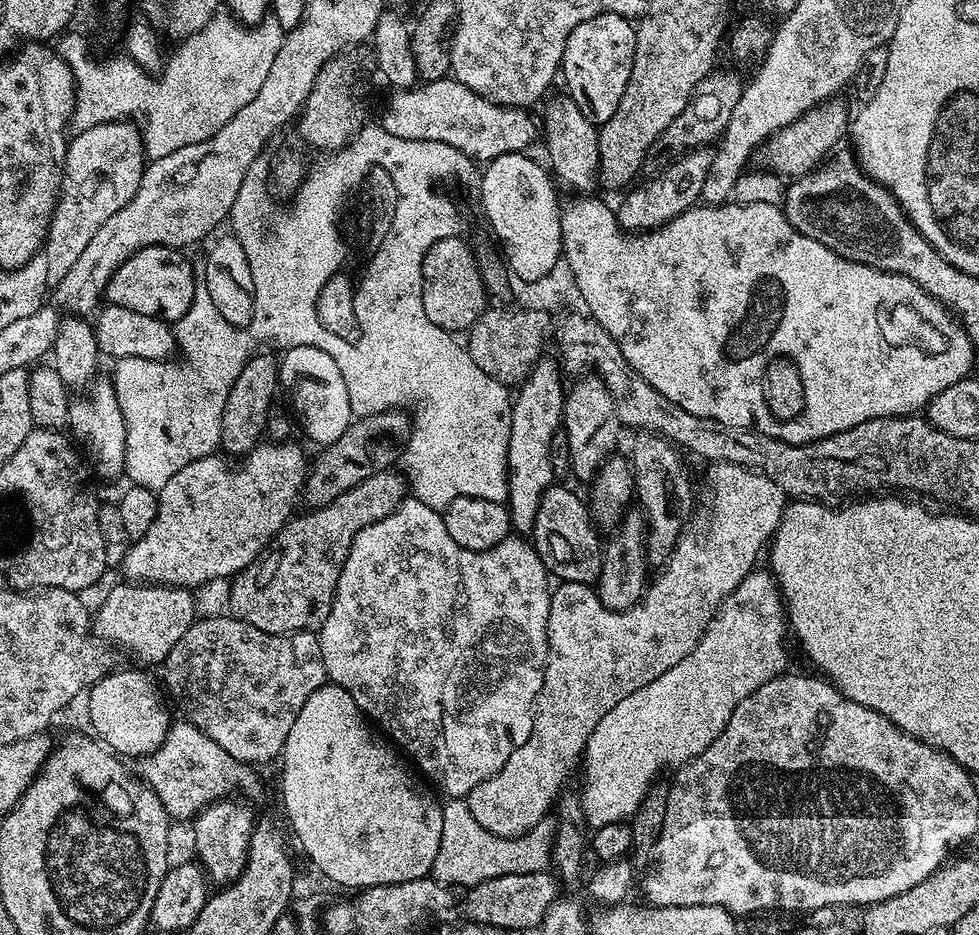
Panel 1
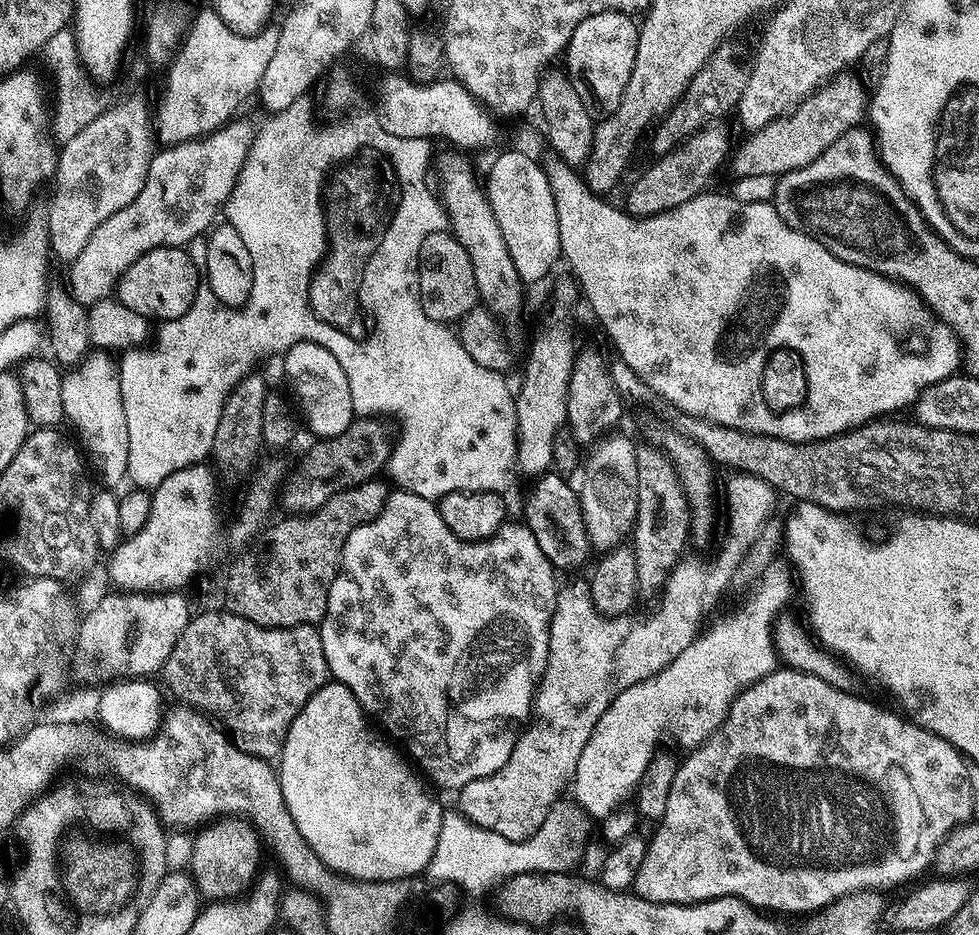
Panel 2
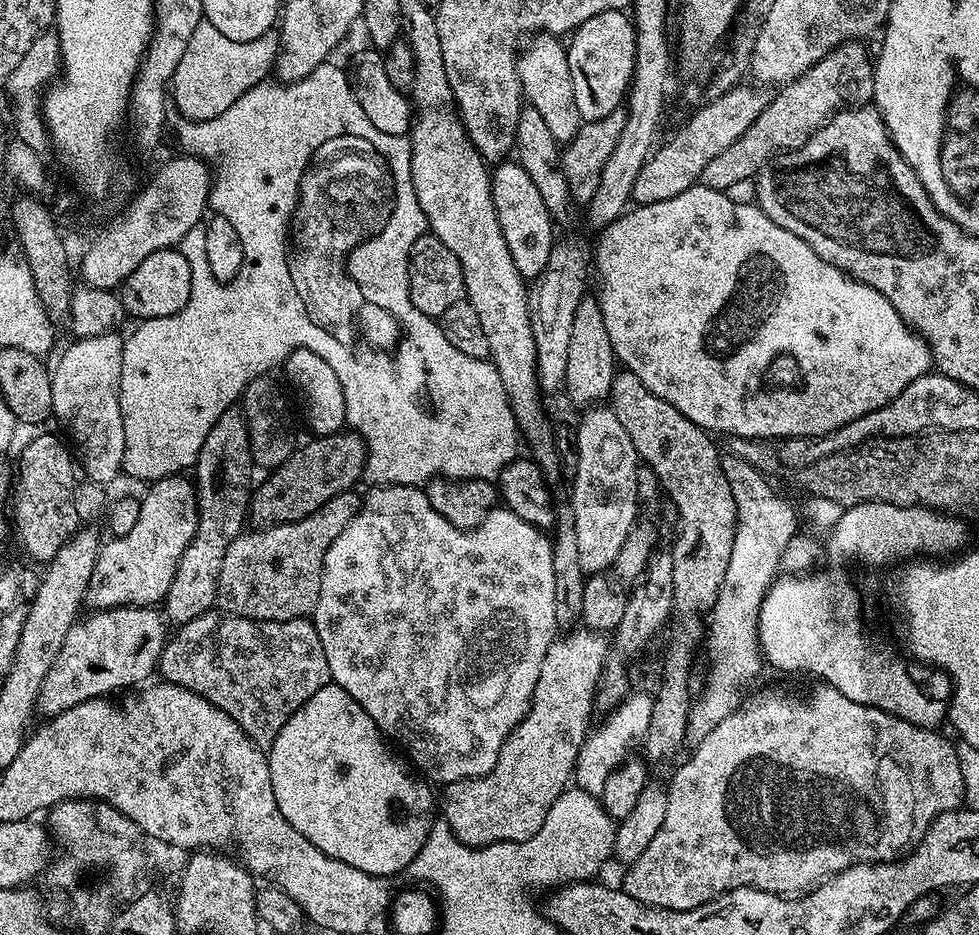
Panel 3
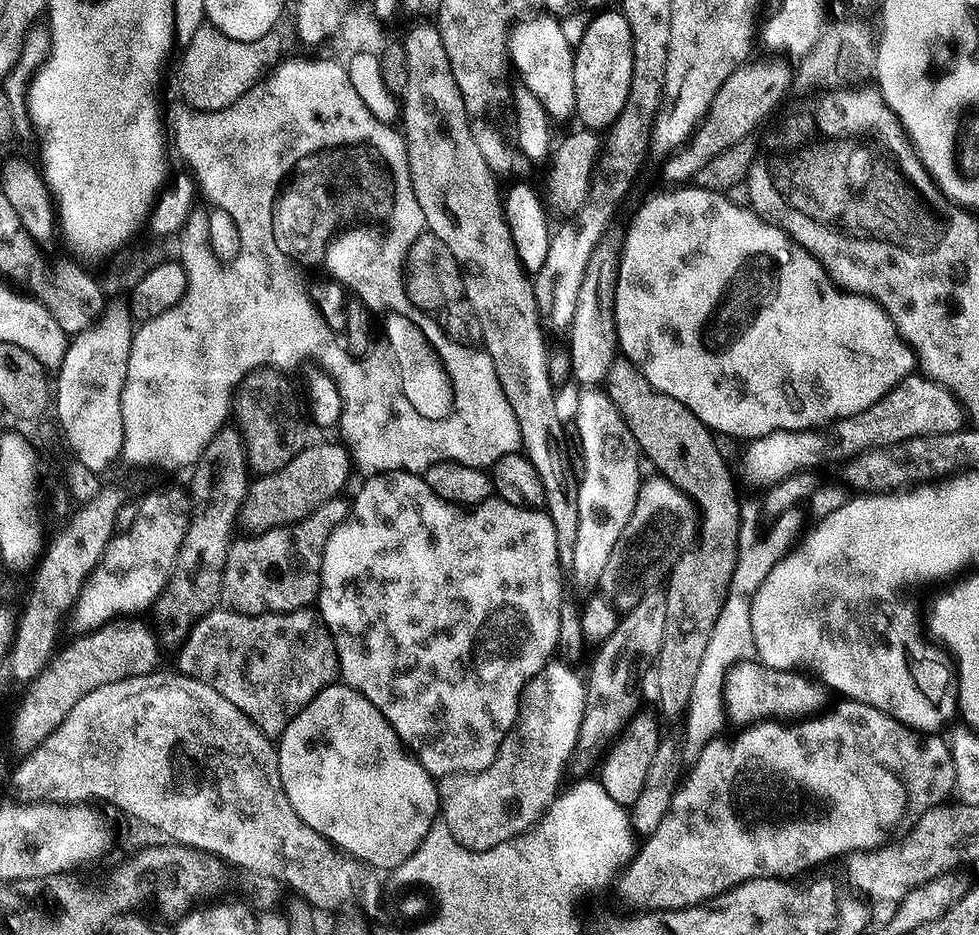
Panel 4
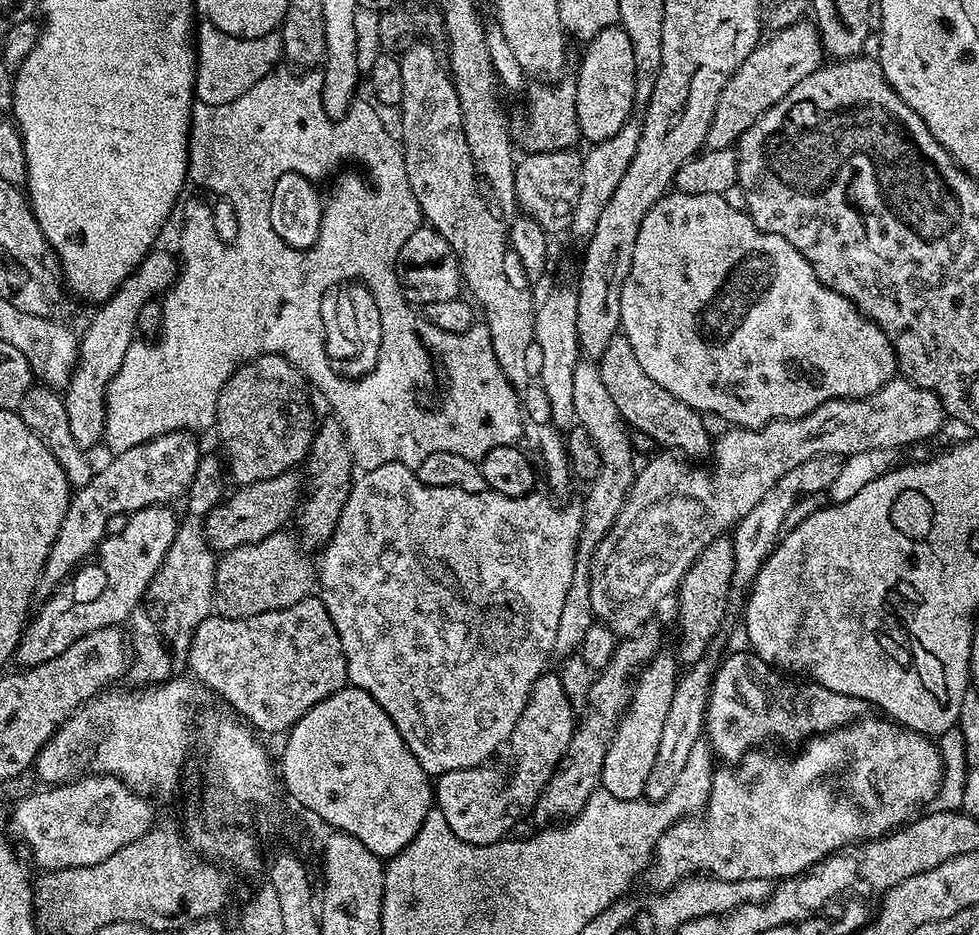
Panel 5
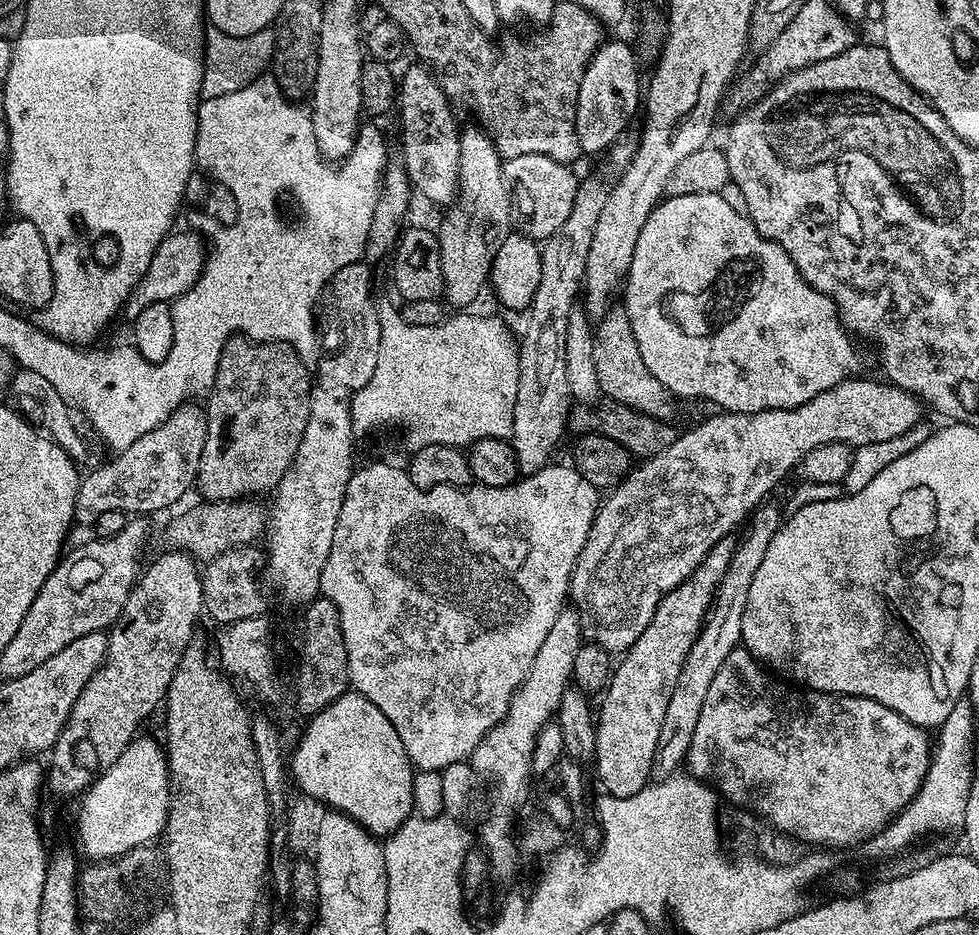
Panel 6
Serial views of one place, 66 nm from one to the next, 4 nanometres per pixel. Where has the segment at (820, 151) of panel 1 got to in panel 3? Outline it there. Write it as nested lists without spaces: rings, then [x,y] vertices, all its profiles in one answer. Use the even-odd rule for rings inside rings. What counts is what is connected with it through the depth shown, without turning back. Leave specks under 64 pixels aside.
[[[837,43],[800,79],[781,87],[777,91],[780,93],[765,103],[764,111],[750,130],[746,130],[746,134],[742,134],[734,146],[722,150],[722,154],[718,154],[718,158],[714,158],[706,170],[702,170],[699,183],[710,190],[725,192],[737,182],[753,179],[767,165],[764,163],[774,159],[779,152],[788,152],[791,148],[803,149],[837,110],[867,105],[873,99],[875,77],[873,57],[863,43]]]

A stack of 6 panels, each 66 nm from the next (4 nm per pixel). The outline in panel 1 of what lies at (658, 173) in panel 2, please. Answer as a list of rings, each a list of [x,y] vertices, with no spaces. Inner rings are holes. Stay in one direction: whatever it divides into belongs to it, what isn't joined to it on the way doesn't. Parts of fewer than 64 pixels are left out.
[[[708,146],[677,155],[667,167],[647,181],[645,188],[633,187],[627,193],[629,196],[621,202],[620,208],[615,209],[620,227],[634,233],[646,232],[660,228],[678,214],[693,207],[700,200],[702,182],[706,182],[706,174],[710,170],[713,157],[713,149]]]

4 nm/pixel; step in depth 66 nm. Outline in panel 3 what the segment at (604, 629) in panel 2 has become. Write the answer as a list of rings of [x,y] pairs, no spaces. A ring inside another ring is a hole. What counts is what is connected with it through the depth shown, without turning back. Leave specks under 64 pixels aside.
[[[583,626],[567,634],[548,647],[528,712],[504,740],[494,770],[443,789],[442,818],[452,833],[471,848],[525,840],[538,834],[550,806],[554,806],[573,779],[576,759],[590,732],[588,719],[594,713],[596,689],[604,674],[610,644],[601,633]]]

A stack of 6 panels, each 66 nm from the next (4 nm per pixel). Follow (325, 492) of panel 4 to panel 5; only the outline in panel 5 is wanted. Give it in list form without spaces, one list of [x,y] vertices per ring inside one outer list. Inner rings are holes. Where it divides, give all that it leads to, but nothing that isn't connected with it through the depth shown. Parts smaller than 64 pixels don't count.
[[[295,471],[283,472],[274,478],[239,485],[233,496],[231,493],[203,517],[202,527],[208,543],[217,553],[223,554],[238,546],[257,544],[262,542],[262,538],[270,538],[281,531],[285,527],[284,523],[293,519],[302,499],[302,480],[296,475]]]

